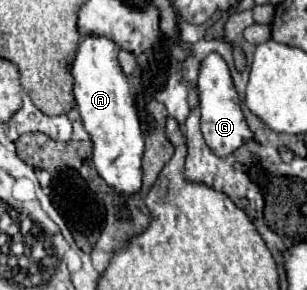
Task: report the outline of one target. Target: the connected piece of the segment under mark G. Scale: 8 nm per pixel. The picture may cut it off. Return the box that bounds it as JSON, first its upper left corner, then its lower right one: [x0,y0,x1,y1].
[197,53,255,159]

